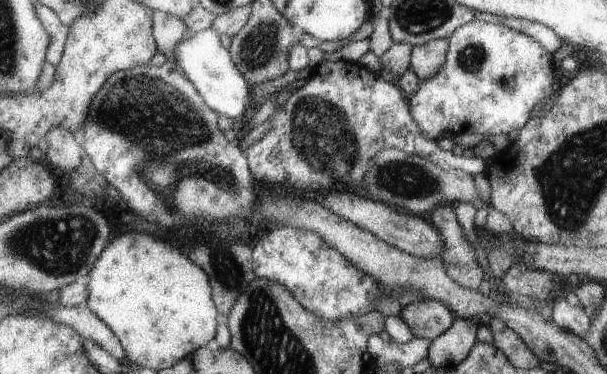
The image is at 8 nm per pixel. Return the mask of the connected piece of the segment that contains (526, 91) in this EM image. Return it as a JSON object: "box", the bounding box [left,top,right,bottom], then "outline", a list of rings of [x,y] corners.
{"box":[408,20,558,140],"outline":[[[481,20],[470,21],[468,24],[461,26],[449,39],[449,51],[447,54],[446,64],[441,67],[438,74],[435,74],[430,80],[419,82],[418,90],[412,96],[408,96],[411,106],[411,113],[418,126],[422,129],[423,135],[430,140],[439,140],[442,136],[454,136],[456,134],[464,134],[464,132],[474,134],[484,134],[494,136],[494,134],[510,134],[512,130],[523,129],[536,111],[545,103],[551,103],[553,96],[558,92],[556,87],[556,63],[552,60],[552,53],[542,46],[541,42],[532,38],[530,35],[518,32],[513,28],[507,27],[502,23],[494,24]]]}

